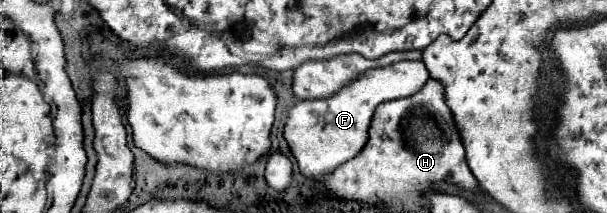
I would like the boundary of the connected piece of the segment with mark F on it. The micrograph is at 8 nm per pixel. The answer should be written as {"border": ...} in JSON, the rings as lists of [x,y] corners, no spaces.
{"border":[[[401,61],[387,65],[385,69],[371,69],[365,77],[357,77],[353,85],[345,85],[337,97],[325,97],[325,101],[299,101],[291,107],[283,131],[291,153],[299,163],[299,171],[305,177],[317,179],[353,159],[367,143],[367,129],[375,107],[383,101],[411,97],[427,79],[429,73],[423,61]]]}

